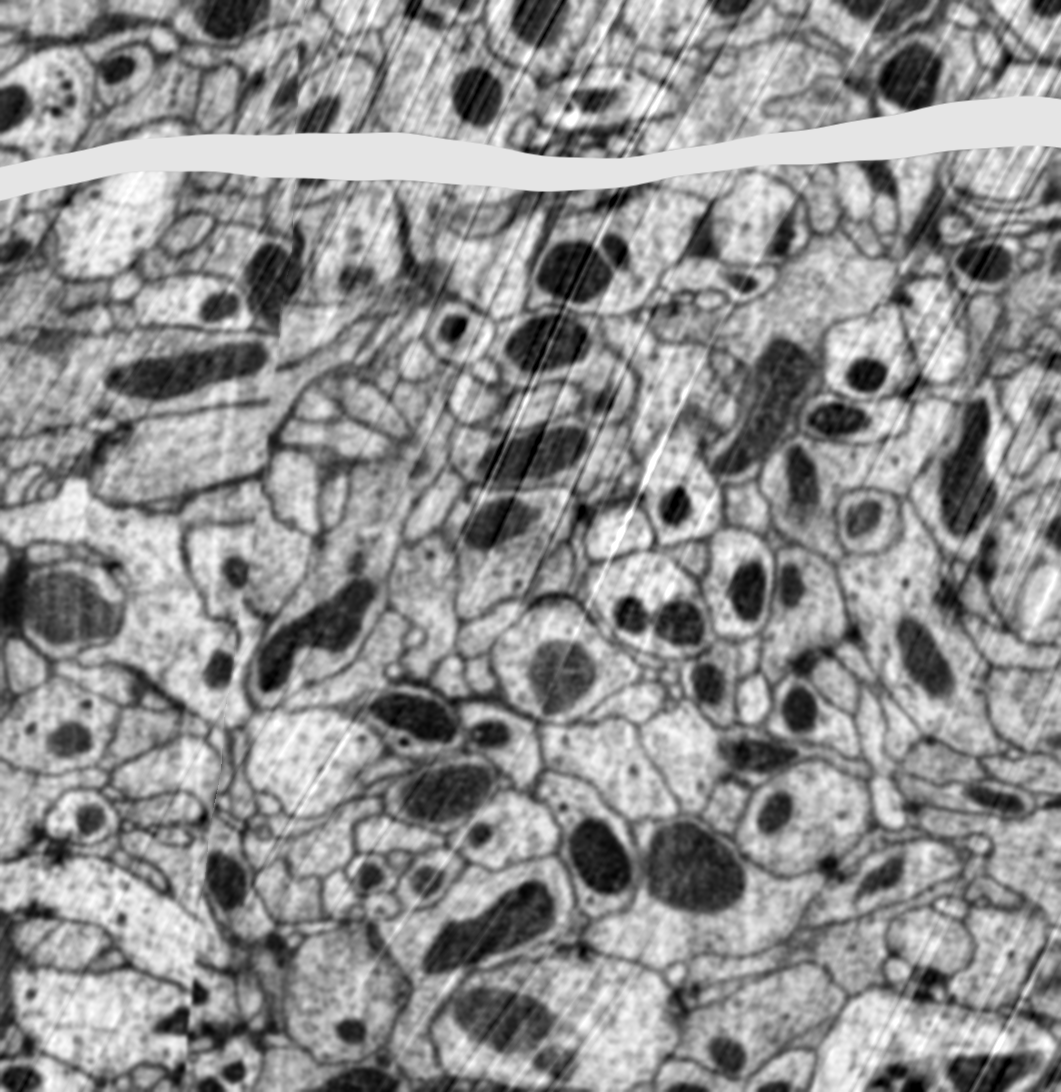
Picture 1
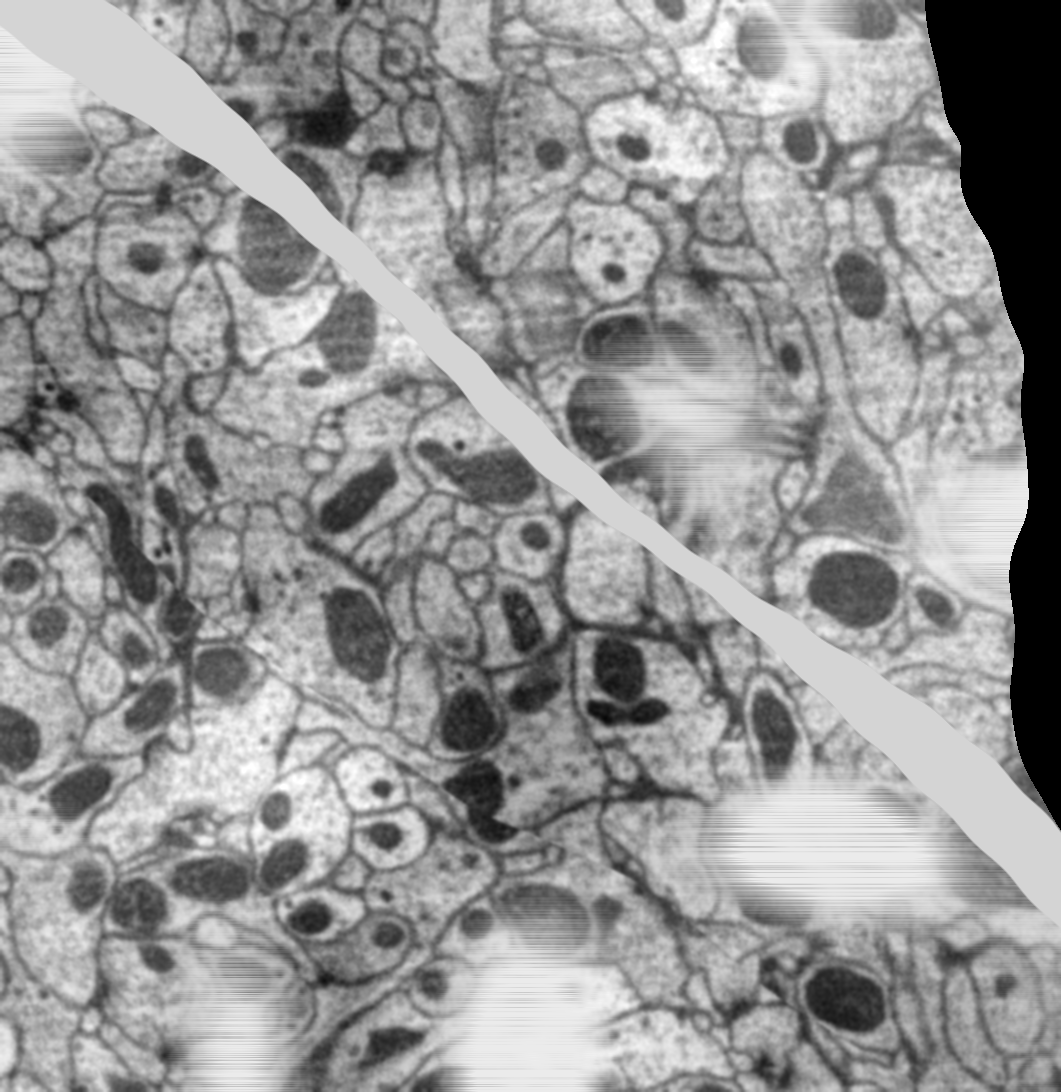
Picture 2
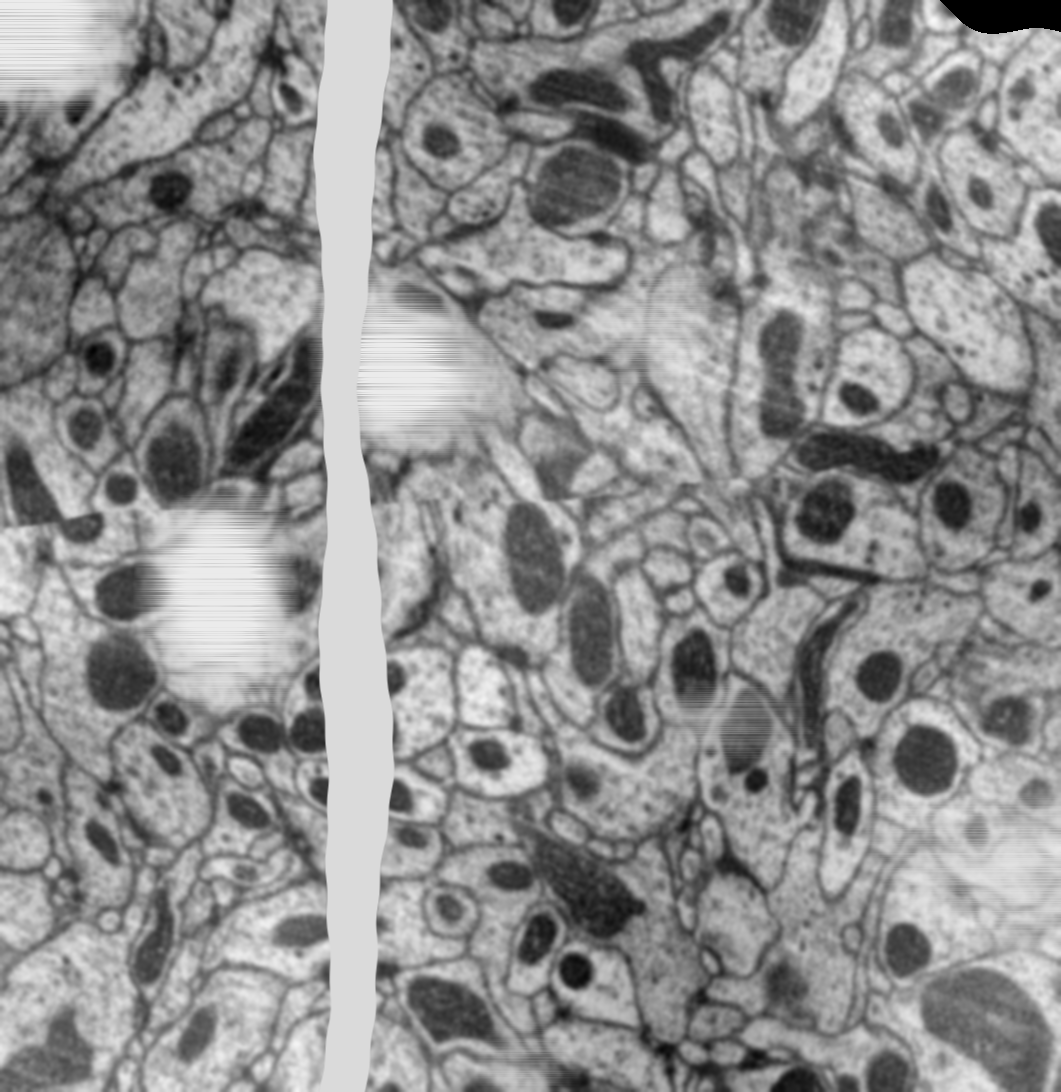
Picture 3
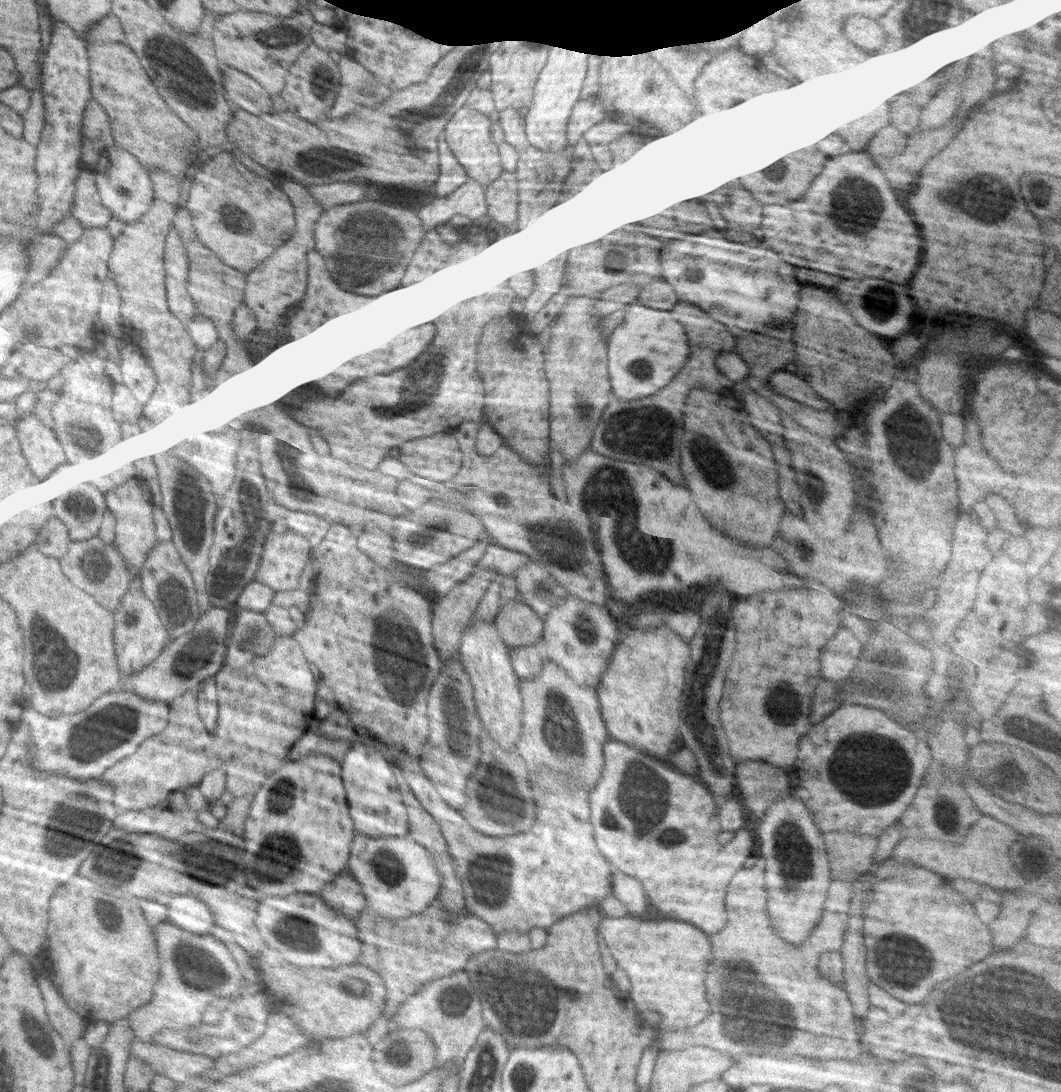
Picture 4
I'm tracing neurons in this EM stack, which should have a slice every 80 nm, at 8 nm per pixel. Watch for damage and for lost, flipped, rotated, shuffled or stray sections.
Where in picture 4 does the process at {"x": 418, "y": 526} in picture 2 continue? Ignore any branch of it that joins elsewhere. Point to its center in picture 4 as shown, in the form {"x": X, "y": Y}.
{"x": 506, "y": 563}

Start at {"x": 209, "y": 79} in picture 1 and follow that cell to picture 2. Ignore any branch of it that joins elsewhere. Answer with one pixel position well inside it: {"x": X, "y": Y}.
{"x": 739, "y": 260}

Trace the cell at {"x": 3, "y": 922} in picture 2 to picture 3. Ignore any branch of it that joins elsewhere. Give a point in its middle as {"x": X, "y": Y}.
{"x": 30, "y": 657}

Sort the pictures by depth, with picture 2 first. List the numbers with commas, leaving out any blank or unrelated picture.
2, 4, 3, 1

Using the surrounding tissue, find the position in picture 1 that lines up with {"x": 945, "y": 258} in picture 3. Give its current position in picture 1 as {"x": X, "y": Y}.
{"x": 47, "y": 248}

